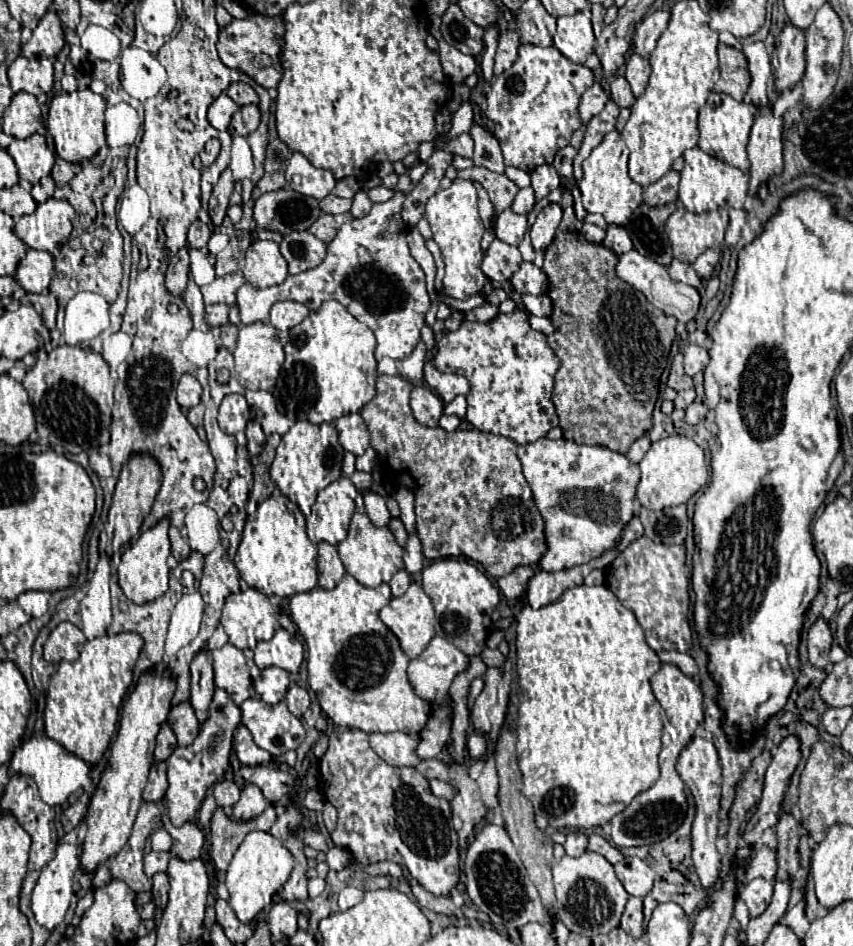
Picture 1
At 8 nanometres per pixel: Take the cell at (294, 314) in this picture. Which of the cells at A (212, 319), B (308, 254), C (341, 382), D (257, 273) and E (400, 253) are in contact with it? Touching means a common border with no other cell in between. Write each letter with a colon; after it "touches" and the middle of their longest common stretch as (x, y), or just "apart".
A: apart
B: apart
C: touches (297, 323)
D: apart
E: touches (285, 300)

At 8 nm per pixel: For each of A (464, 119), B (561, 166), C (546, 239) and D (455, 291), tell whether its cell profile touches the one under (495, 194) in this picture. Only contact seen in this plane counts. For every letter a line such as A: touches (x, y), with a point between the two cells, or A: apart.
A: apart
B: apart
C: apart
D: touches (465, 178)

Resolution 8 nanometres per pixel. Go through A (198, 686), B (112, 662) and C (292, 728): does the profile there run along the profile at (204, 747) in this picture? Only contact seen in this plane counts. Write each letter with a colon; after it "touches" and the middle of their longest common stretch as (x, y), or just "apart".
A: touches (208, 705)
B: apart
C: touches (241, 714)

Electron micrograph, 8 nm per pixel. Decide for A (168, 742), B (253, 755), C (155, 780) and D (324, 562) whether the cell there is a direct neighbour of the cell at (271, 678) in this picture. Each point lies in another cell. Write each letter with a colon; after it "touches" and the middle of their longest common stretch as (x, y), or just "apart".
A: apart
B: apart
C: apart
D: apart

